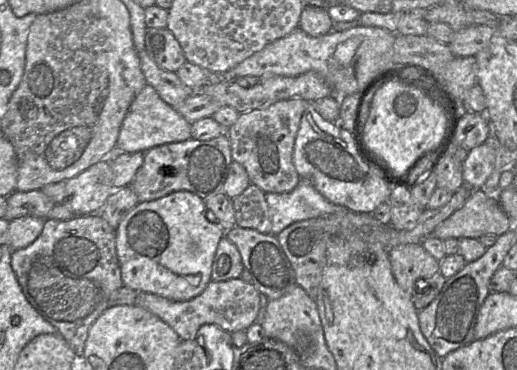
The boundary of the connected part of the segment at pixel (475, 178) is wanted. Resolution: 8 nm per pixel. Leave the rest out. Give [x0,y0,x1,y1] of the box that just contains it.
[462,142,495,189]

